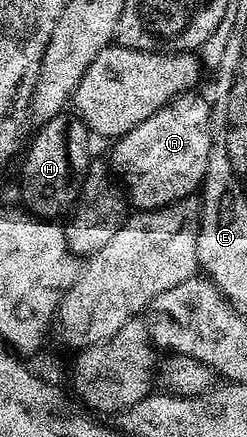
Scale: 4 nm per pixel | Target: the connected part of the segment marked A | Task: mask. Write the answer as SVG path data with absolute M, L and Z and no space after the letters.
M195 95L176 96L164 108L159 108L157 114L145 118L141 126L114 141L109 164L125 189L126 199L132 205L135 203L136 209L164 208L202 189L209 166L213 104L208 97L206 100Z

